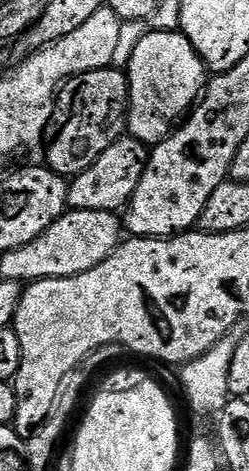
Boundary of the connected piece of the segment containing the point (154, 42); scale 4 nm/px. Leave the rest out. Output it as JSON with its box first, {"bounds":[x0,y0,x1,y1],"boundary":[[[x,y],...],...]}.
{"bounds":[126,31,208,148],"boundary":[[[150,31],[136,44],[126,67],[129,80],[129,120],[131,137],[153,148],[170,136],[174,125],[189,111],[208,82],[205,62],[181,31]]]}

